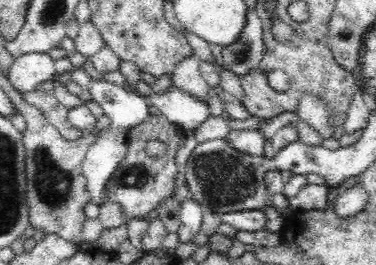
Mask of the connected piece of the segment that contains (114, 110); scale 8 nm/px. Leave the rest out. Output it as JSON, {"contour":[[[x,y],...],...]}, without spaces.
{"contour":[[[73,68],[72,80],[75,80],[81,88],[90,92],[93,102],[99,104],[104,116],[109,118],[109,125],[95,135],[95,142],[89,146],[84,161],[82,162],[82,173],[86,178],[86,189],[89,194],[89,202],[101,206],[106,198],[108,182],[111,181],[112,174],[116,168],[125,160],[130,147],[130,132],[149,115],[149,96],[137,94],[137,92],[127,91],[125,86],[119,86],[117,81],[111,82],[103,79],[92,79],[87,72],[79,68]]]}

